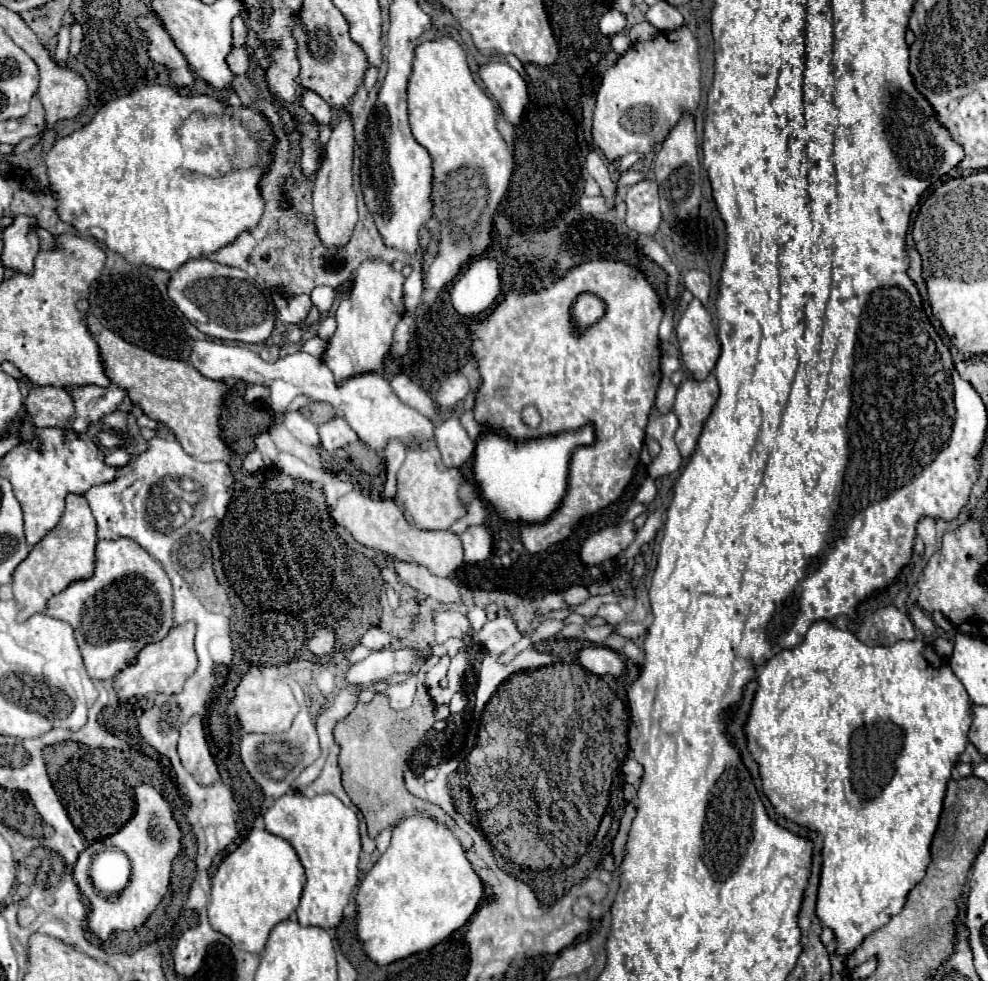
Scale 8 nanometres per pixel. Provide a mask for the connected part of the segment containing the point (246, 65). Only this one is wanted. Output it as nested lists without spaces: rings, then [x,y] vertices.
[[[234,47],[232,53],[226,59],[228,67],[234,71],[234,75],[246,75],[250,69],[250,51],[242,47]]]

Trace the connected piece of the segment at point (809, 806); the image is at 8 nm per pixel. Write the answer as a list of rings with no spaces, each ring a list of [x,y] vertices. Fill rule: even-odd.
[[[816,621],[808,629],[804,641],[798,647],[794,647],[792,651],[778,653],[766,665],[758,667],[756,675],[758,675],[756,679],[758,691],[752,701],[750,719],[746,723],[748,749],[752,757],[756,759],[756,763],[760,765],[764,793],[774,805],[774,809],[780,815],[792,819],[794,823],[808,829],[822,831],[826,835],[816,915],[820,917],[822,925],[834,931],[834,939],[838,945],[836,953],[842,961],[846,961],[872,931],[888,923],[890,915],[896,915],[902,911],[908,891],[916,883],[920,883],[920,879],[924,879],[926,875],[926,869],[930,865],[930,843],[938,827],[946,783],[950,779],[952,767],[956,765],[960,753],[966,749],[966,743],[968,743],[968,729],[972,723],[972,703],[968,693],[964,691],[964,685],[952,673],[948,661],[940,659],[934,647],[928,645],[926,641],[916,639],[916,641],[898,641],[892,647],[868,647],[862,641],[858,641],[852,631],[842,631],[828,621]]]

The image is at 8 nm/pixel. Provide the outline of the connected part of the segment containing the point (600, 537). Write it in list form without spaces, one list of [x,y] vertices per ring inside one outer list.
[[[624,523],[618,527],[604,527],[598,533],[592,533],[582,543],[580,557],[586,565],[598,565],[624,551],[634,541],[634,537],[636,531],[632,523]]]

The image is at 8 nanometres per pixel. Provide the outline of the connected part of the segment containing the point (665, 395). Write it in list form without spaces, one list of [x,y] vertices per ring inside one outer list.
[[[662,377],[660,387],[658,387],[658,393],[656,393],[656,409],[660,413],[670,411],[672,405],[674,405],[674,399],[676,399],[676,387],[672,385],[670,377]]]

